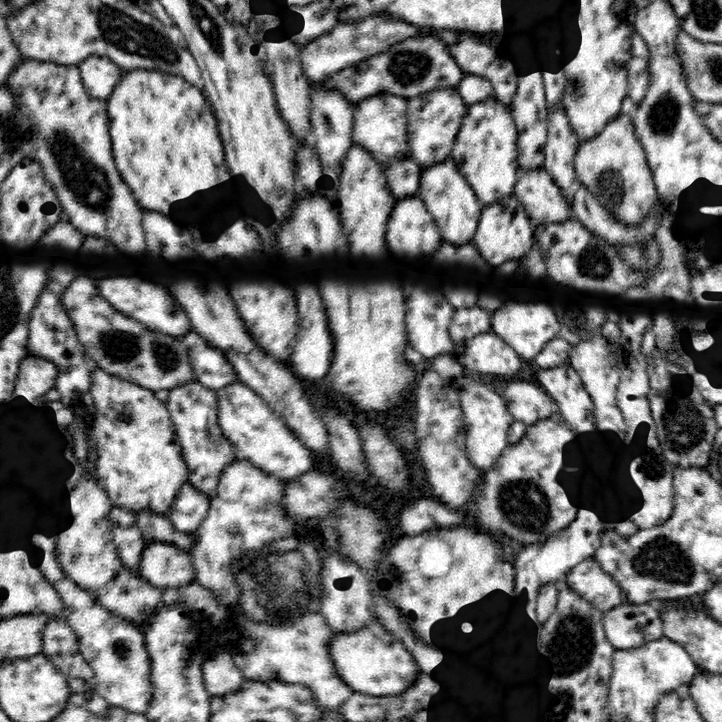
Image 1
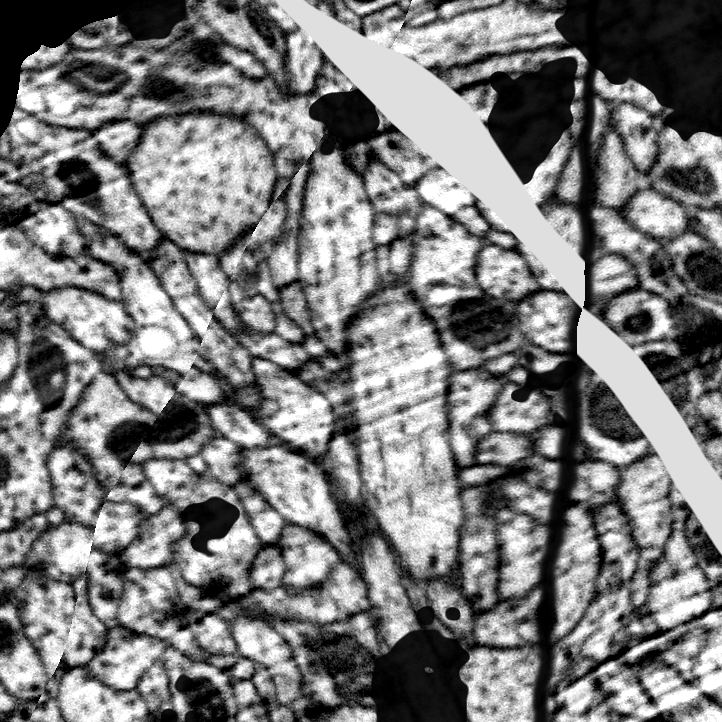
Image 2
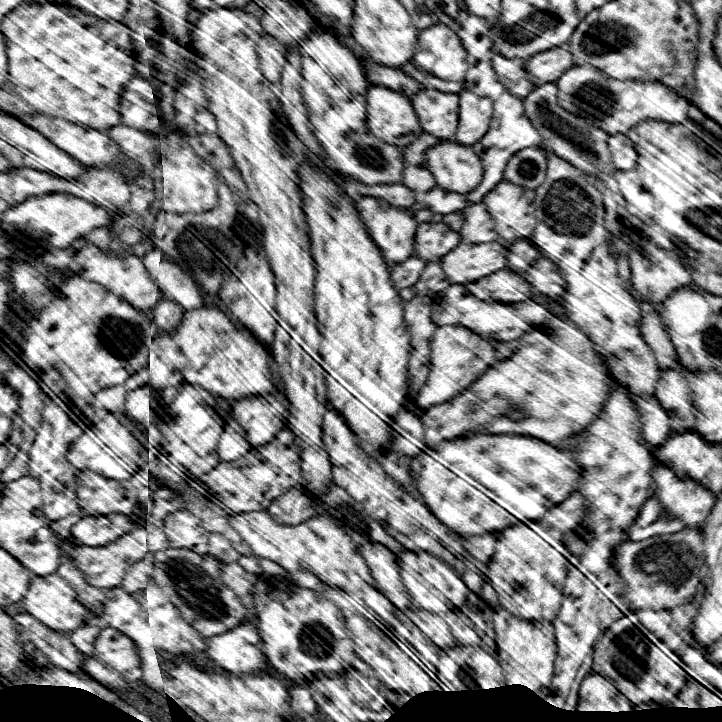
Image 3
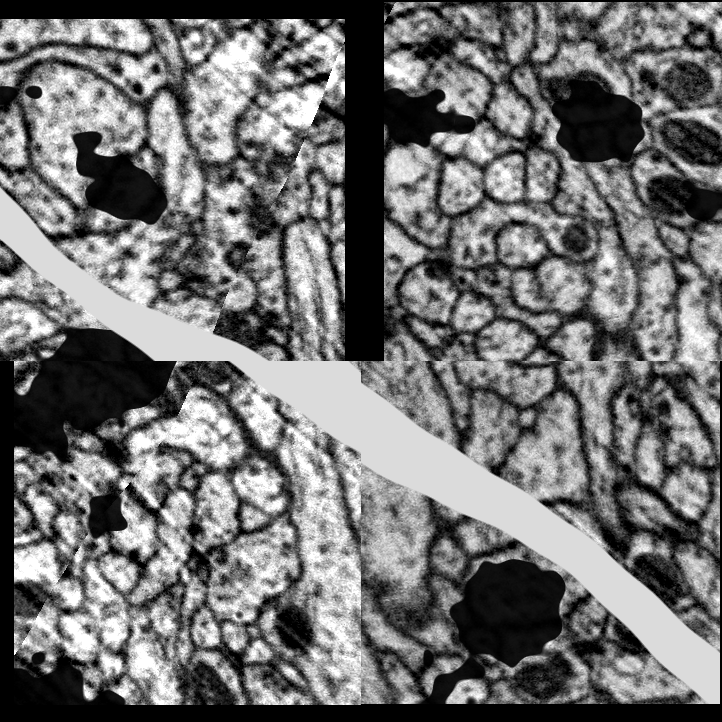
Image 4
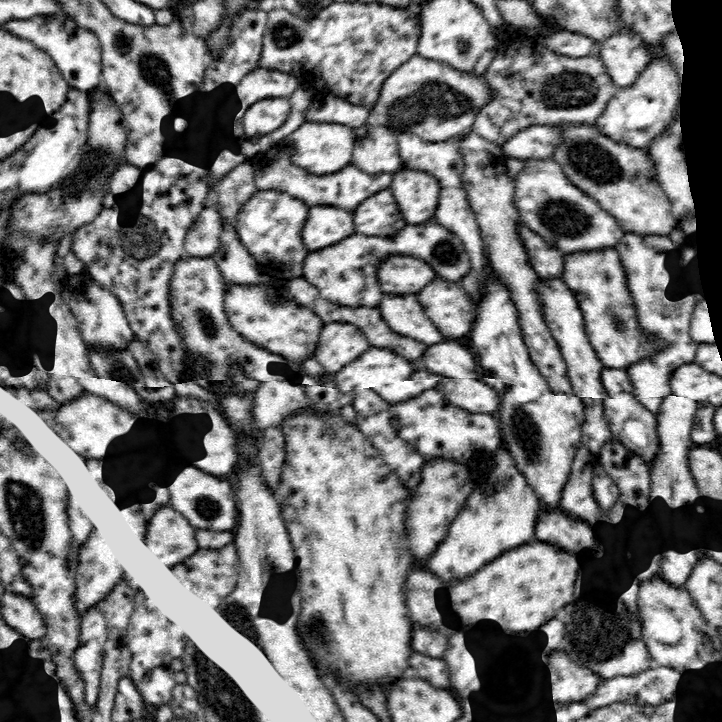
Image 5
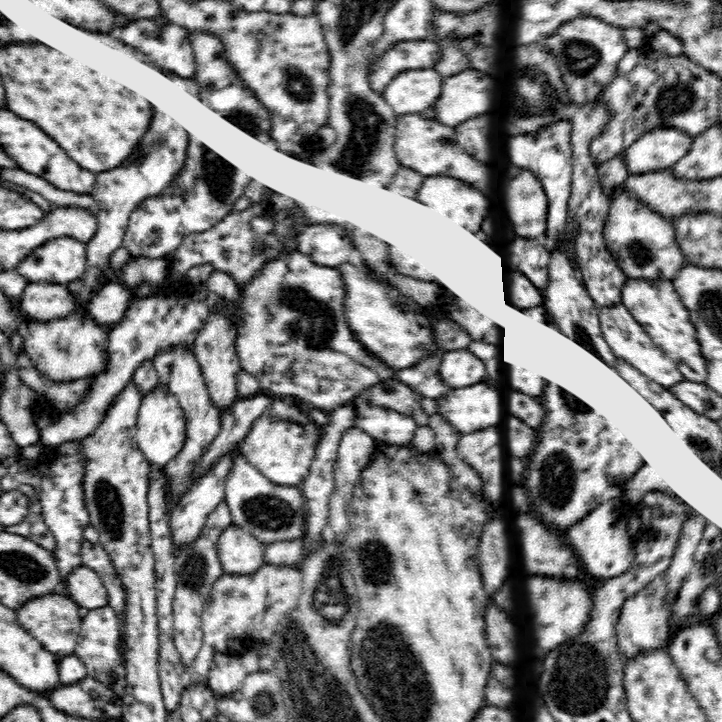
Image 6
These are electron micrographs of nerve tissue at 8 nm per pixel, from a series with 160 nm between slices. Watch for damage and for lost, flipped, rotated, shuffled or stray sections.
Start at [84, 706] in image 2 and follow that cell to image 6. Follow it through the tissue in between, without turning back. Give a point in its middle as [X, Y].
[54, 618]

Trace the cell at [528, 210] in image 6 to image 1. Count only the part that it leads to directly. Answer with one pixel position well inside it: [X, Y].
[505, 231]

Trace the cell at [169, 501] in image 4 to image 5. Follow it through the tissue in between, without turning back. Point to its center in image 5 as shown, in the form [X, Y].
[103, 559]

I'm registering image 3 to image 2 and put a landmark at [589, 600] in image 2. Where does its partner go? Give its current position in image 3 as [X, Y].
[612, 399]

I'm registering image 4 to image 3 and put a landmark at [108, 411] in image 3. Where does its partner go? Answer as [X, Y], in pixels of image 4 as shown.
[108, 472]

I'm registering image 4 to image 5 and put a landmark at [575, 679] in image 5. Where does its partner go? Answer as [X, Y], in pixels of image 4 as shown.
[618, 670]

